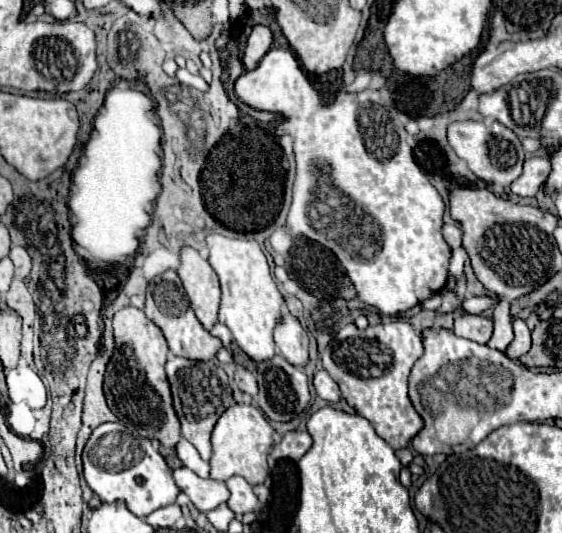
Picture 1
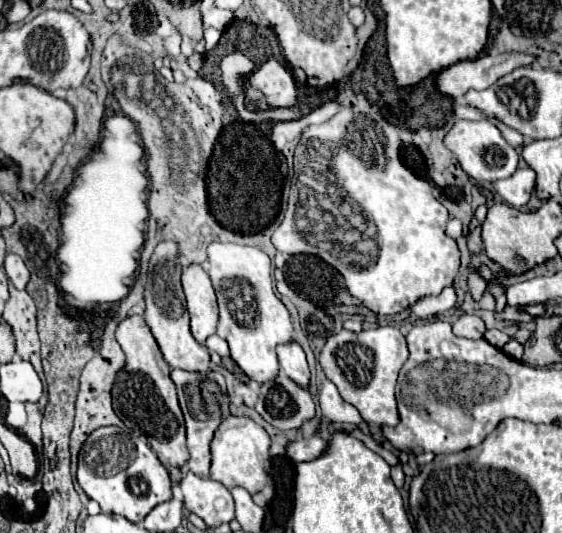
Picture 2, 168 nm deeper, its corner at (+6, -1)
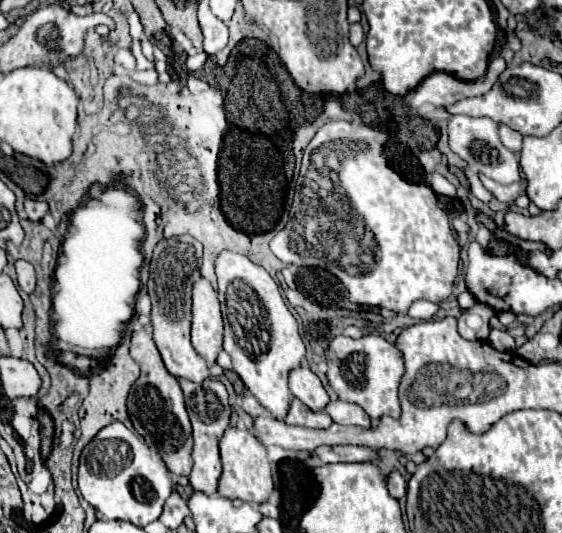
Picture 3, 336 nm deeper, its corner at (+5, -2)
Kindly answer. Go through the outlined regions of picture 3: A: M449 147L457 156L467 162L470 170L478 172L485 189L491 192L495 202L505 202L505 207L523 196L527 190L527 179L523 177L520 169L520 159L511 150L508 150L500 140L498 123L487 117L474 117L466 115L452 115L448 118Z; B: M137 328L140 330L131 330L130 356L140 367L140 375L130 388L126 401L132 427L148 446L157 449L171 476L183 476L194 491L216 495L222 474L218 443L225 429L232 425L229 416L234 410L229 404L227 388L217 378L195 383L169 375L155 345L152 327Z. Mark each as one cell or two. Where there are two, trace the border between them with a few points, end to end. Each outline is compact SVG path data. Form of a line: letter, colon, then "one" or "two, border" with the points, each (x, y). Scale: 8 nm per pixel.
A: two, border (478, 173), (483, 173), (503, 184), (512, 183), (522, 177)
B: two, border (178, 379), (193, 440), (193, 463), (186, 479)

